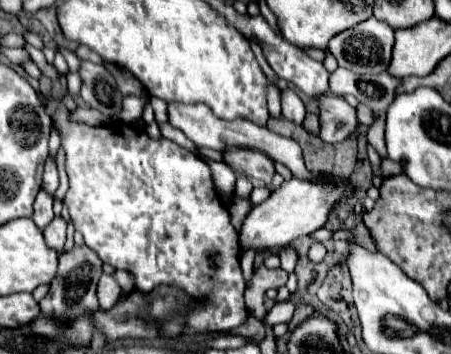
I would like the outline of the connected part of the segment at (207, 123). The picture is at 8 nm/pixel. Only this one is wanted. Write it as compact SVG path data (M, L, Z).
M169 103L169 123L173 127L181 129L197 147L209 147L209 149L215 149L215 151L225 151L225 149L231 149L231 147L255 149L255 151L261 151L261 153L269 155L275 161L285 163L297 179L311 179L313 177L307 171L305 163L303 163L301 147L293 139L283 137L283 135L279 135L279 133L275 133L275 131L271 131L267 127L259 127L259 125L247 121L247 119L223 121L223 119L215 117L213 111L207 105L203 105L203 103L193 103L193 105Z

